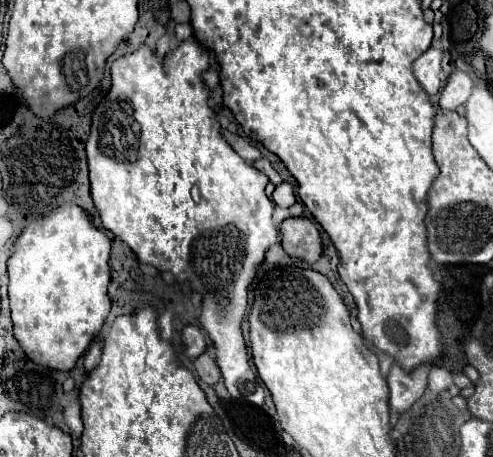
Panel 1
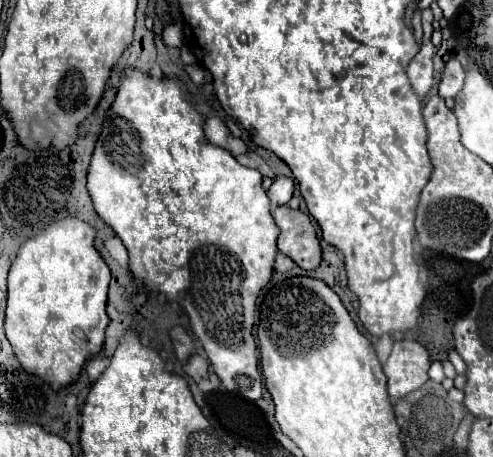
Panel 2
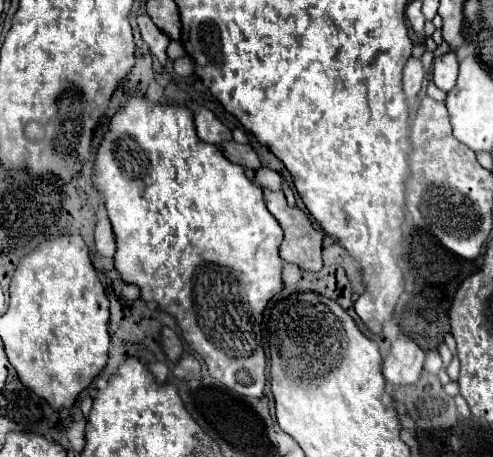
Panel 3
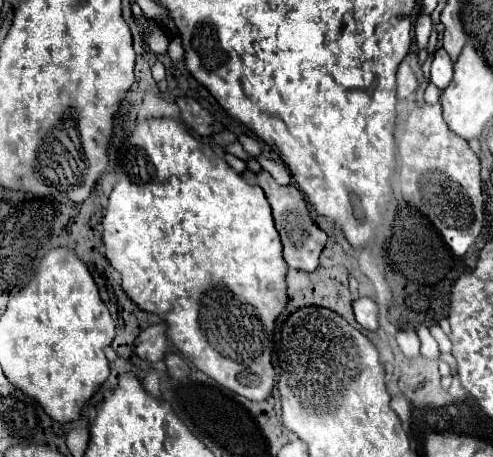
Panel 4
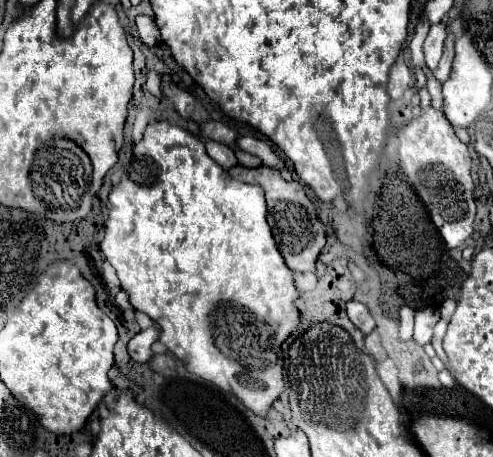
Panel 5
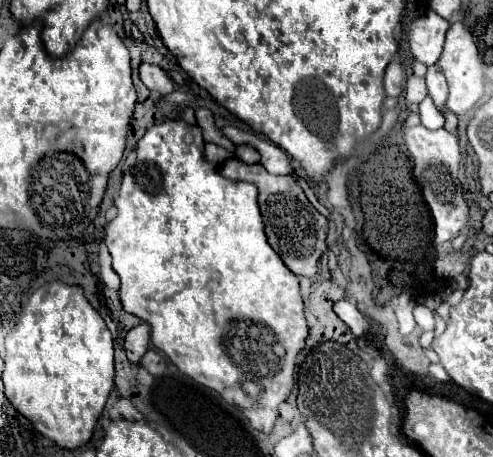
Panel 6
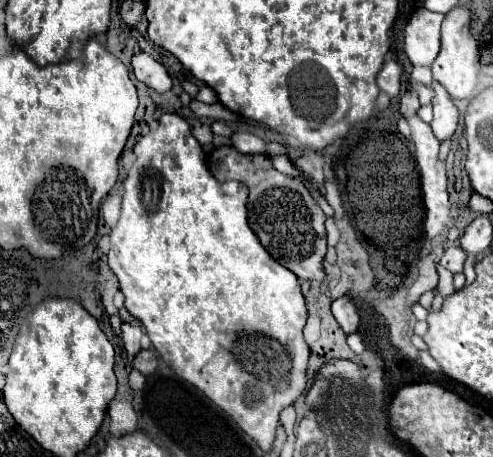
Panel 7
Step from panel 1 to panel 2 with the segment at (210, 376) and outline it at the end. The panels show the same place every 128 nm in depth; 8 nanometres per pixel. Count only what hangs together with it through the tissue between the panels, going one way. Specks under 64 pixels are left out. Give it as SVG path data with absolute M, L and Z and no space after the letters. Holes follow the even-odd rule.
M192 354L190 360L184 364L184 372L188 376L192 376L196 382L202 382L202 380L208 380L208 376L210 376L210 364L204 356Z

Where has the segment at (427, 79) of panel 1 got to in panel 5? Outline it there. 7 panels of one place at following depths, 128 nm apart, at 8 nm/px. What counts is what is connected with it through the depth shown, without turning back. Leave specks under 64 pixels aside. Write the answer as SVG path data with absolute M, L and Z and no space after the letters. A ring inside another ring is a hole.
M394 64L388 80L388 94L392 100L400 100L406 90L412 86L412 74L406 64Z

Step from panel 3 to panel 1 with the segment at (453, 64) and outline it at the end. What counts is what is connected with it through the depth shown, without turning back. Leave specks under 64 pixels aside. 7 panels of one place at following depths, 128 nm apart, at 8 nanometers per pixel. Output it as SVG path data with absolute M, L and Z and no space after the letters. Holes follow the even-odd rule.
M464 72L450 74L450 78L440 94L440 102L438 102L440 108L442 110L456 110L458 106L462 106L468 100L468 96L472 94L472 88L474 88L474 84L468 74L464 74Z

